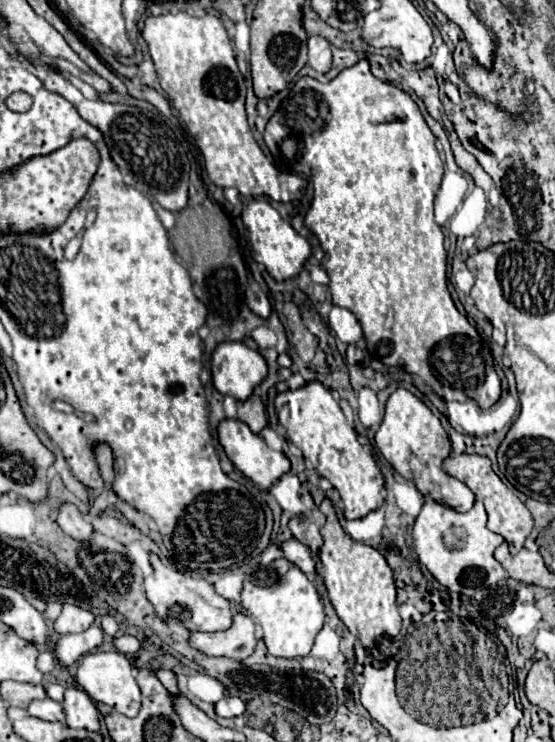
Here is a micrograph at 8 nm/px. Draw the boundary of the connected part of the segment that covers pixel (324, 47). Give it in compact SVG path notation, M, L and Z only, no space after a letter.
M311 36L307 46L309 46L309 66L325 74L331 68L331 44L321 36Z

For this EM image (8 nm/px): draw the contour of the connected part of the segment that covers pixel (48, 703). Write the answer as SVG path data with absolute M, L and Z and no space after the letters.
M43 698L43 700L33 700L27 708L27 712L35 718L47 720L47 722L65 722L65 712L61 708L59 702L51 700L51 698Z

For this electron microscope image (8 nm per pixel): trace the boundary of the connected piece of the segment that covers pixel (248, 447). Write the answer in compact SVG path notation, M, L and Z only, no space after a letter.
M225 418L225 420L221 420L217 432L219 432L219 442L221 442L225 454L229 456L229 460L237 466L237 470L241 470L247 478L251 478L251 480L253 480L255 484L259 484L263 490L269 490L275 480L279 480L285 472L289 472L289 466L291 466L291 464L289 464L289 458L287 458L283 452L271 450L271 448L265 444L265 440L263 440L259 434L251 432L251 430L247 428L247 424L243 424L241 420Z

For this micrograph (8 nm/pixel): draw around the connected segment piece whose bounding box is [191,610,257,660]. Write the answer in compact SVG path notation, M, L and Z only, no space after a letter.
M241 610L233 616L233 626L225 632L191 632L191 646L207 656L227 656L231 660L245 660L257 646L257 624Z

